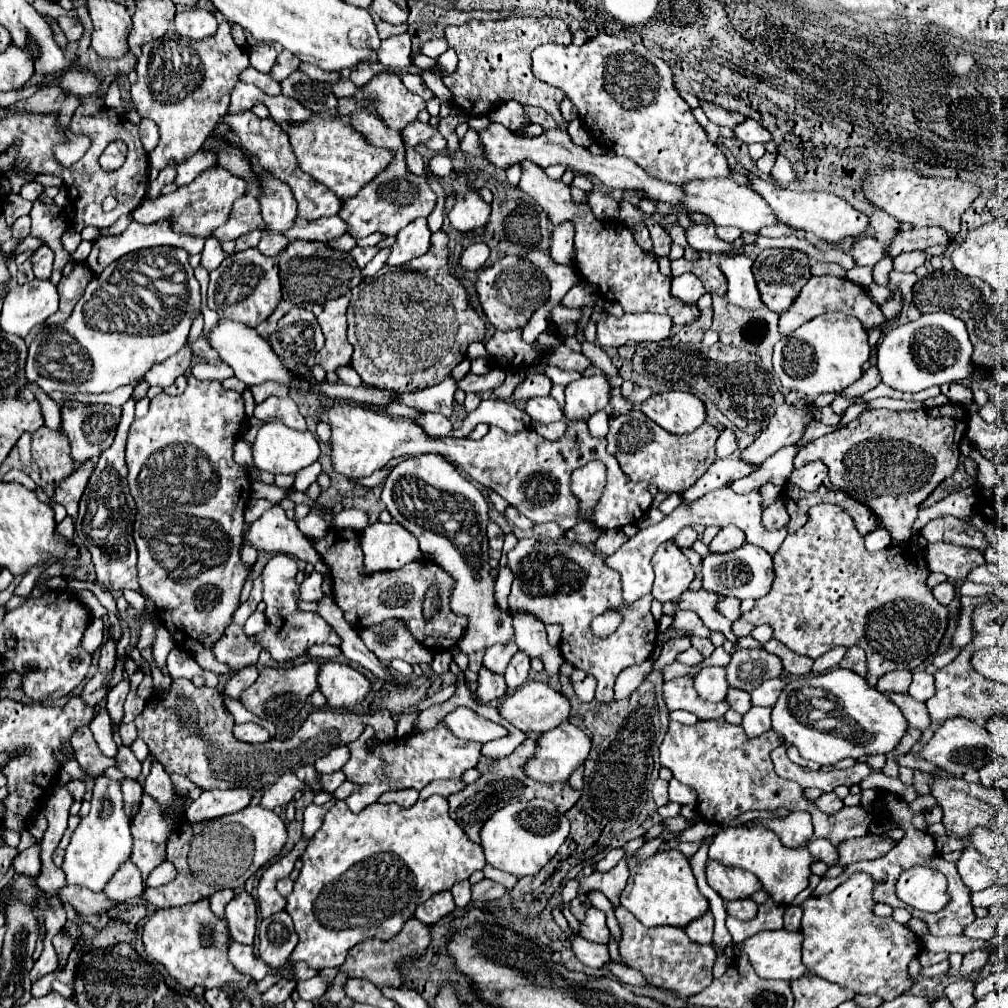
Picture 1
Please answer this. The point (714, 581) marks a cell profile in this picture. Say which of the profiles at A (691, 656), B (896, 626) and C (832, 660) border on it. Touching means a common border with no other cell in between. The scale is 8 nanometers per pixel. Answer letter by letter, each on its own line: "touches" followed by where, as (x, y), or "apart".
A: apart
B: touches (773, 579)
C: apart

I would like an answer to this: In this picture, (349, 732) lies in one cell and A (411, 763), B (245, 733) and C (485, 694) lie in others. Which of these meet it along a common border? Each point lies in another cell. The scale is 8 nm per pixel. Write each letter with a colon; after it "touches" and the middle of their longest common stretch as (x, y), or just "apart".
A: touches (374, 736)
B: touches (245, 741)
C: apart

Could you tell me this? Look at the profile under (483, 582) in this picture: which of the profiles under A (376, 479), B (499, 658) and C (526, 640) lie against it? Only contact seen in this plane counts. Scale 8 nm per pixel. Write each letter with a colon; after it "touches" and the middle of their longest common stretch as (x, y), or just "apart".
A: touches (385, 479)
B: touches (498, 642)
C: touches (511, 625)

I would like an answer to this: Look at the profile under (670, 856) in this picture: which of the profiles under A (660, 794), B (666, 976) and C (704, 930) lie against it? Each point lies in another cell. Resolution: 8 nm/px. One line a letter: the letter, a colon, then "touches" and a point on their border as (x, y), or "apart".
A: apart
B: touches (646, 925)
C: touches (696, 917)

